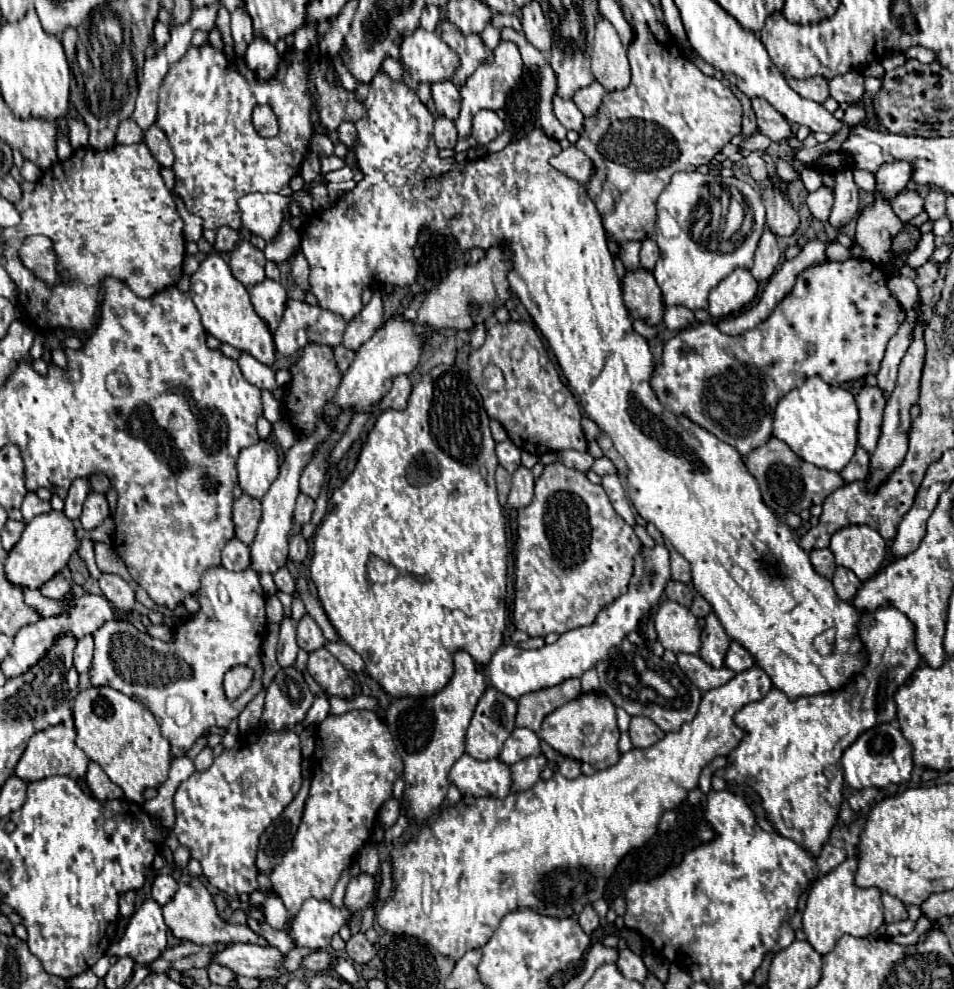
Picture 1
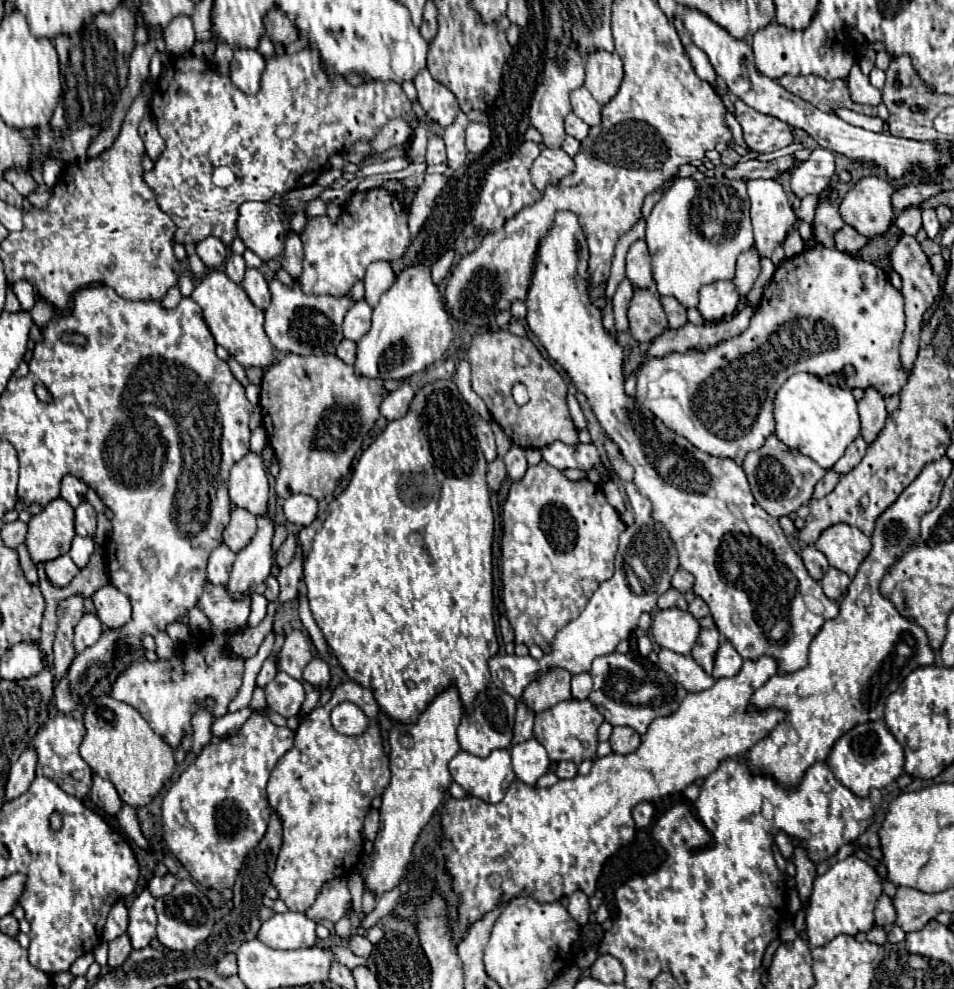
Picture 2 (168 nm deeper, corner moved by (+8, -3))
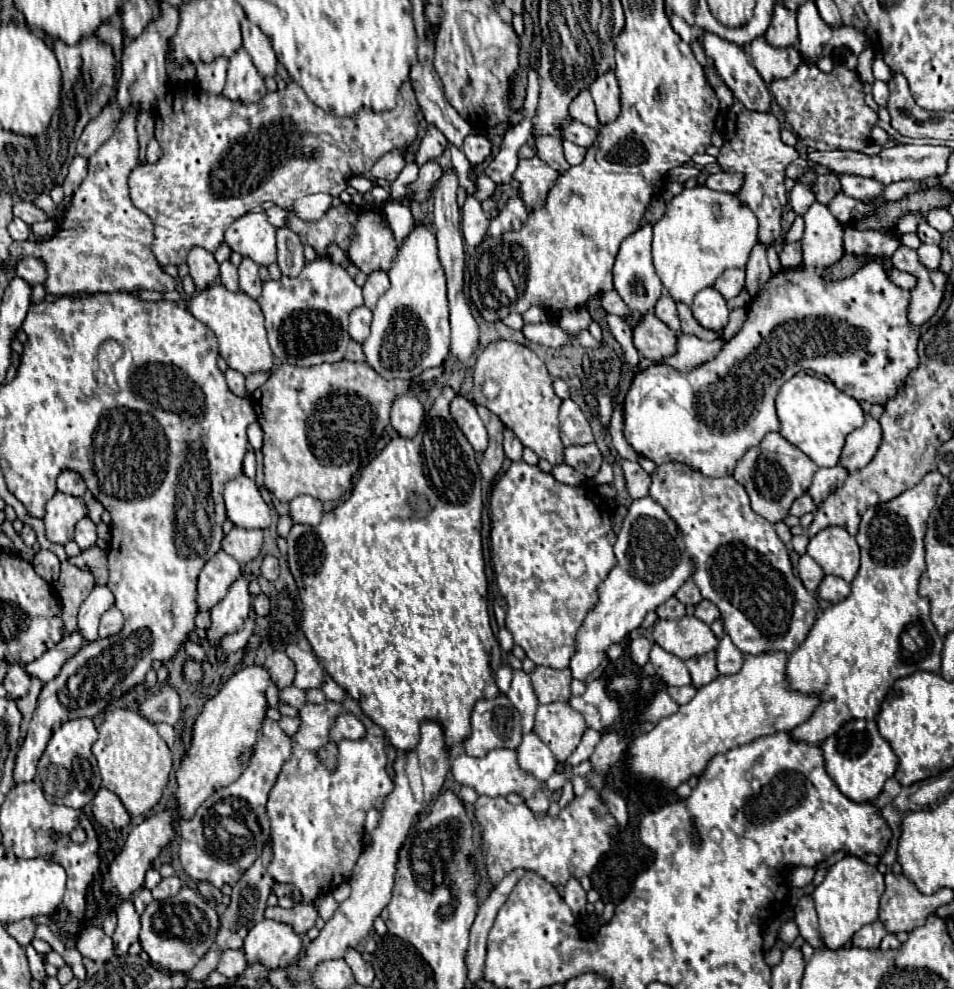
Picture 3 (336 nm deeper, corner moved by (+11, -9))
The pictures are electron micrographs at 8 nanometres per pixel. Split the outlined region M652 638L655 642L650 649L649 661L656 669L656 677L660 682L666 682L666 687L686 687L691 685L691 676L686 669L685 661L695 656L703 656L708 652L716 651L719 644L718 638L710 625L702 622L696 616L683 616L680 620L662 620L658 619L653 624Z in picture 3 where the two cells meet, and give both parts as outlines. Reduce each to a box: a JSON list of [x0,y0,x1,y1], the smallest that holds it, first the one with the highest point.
[[652,615,719,661],[649,643,691,687]]

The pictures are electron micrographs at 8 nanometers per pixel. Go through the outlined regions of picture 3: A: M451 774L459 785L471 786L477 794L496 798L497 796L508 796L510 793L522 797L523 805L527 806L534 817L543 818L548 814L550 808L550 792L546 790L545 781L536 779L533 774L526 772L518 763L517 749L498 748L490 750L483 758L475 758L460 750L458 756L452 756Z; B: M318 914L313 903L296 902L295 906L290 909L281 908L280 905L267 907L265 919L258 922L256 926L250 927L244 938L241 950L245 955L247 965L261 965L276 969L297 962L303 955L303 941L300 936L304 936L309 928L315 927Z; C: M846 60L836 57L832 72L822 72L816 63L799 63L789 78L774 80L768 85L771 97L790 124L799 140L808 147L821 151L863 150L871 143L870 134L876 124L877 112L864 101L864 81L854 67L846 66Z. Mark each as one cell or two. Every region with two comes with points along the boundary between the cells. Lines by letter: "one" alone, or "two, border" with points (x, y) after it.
A: one
B: two, border (265, 919), (269, 918), (286, 923), (299, 936)
C: one

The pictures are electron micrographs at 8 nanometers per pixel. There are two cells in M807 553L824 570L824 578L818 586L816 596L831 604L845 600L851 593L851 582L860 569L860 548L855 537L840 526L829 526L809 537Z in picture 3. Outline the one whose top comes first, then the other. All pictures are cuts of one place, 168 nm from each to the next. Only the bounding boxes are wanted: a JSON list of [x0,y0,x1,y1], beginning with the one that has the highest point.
[[808,526,860,583],[816,575,851,604]]

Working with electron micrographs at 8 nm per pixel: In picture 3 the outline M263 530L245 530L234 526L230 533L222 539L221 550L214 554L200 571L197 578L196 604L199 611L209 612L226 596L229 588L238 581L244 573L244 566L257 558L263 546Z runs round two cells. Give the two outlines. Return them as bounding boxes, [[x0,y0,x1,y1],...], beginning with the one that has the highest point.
[[221,526,263,568],[196,550,244,612]]

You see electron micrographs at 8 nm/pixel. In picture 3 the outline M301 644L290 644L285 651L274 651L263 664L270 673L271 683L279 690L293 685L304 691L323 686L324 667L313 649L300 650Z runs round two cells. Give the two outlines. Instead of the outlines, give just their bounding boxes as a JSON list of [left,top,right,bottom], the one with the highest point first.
[[285,644,325,691],[263,651,296,690]]

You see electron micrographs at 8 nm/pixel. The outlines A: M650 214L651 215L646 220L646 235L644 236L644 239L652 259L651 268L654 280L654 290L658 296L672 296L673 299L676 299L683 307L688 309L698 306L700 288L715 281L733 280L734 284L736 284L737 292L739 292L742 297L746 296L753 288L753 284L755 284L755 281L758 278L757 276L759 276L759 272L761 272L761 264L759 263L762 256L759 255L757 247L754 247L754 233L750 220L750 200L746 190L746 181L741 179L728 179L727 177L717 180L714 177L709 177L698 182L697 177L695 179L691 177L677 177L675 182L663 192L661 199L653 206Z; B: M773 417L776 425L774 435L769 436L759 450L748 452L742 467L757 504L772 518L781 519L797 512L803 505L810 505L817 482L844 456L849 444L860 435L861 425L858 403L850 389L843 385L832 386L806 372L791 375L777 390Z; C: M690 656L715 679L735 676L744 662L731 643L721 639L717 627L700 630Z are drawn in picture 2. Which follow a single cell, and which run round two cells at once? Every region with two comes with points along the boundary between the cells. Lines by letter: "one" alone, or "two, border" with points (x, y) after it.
A: two, border (753, 247), (746, 249), (736, 258), (735, 272), (732, 279)
B: two, border (774, 434), (787, 447), (808, 455), (826, 470)
C: two, border (721, 639), (714, 655), (712, 674)

